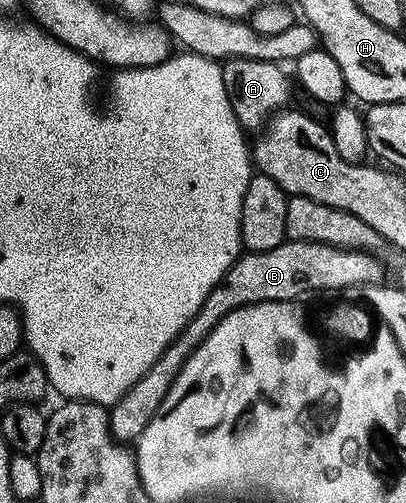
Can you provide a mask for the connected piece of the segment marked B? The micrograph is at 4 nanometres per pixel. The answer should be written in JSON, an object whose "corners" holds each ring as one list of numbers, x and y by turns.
{"corners":[[291,240,278,244,278,248,270,248,270,252,241,253,226,276,218,280,210,296,206,296,202,308,198,308,190,324,186,324,186,328,182,328,179,336,168,345,166,352,150,364,146,376,135,382,108,410,108,423,117,442,132,444,140,439,150,420,154,420,162,400,166,400,166,392,170,392,188,357,232,310,255,302,296,302,296,294,303,290,344,290,347,286,367,288,383,279,380,277,384,270,376,257,375,253,367,250,343,250,341,246]]}

